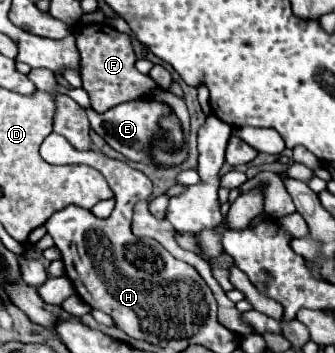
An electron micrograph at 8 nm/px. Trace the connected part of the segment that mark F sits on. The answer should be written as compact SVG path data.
M103 22L75 24L73 32L81 56L81 68L79 68L83 80L81 88L89 94L91 108L95 112L107 112L117 104L131 102L137 98L147 98L155 90L155 82L135 68L137 58L131 48L131 38L127 34L121 34L115 28L105 26Z

